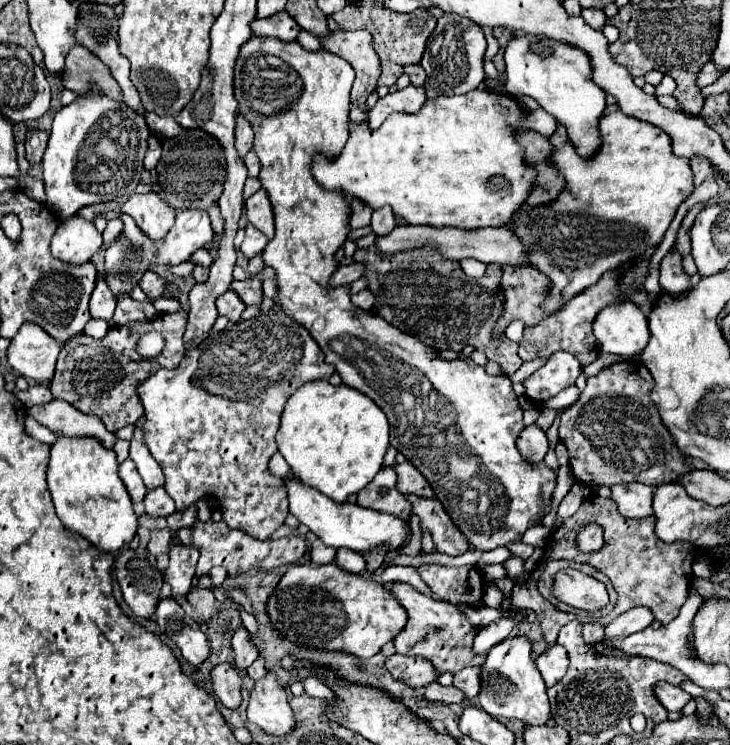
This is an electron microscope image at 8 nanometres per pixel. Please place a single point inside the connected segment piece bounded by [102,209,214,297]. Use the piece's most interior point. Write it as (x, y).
(128, 257)

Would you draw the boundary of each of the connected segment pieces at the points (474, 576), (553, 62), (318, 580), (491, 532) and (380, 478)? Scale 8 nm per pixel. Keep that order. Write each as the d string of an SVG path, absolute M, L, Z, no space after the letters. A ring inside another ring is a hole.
M428 563L416 567L416 571L436 599L474 609L484 607L484 579L478 567L444 567Z
M514 37L506 47L506 81L504 89L516 97L532 97L556 123L566 127L568 141L582 159L590 159L602 145L598 121L606 109L606 91L594 85L592 65L586 51L552 41L548 37Z
M290 565L268 601L270 621L298 645L348 651L360 659L374 657L406 625L408 613L398 599L368 575L354 575L338 565Z
M252 37L246 45L242 45L240 49L240 57L236 61L236 77L234 77L234 95L238 99L238 105L240 105L240 113L252 123L252 129L254 129L254 151L262 163L262 171L260 171L260 183L262 183L262 189L268 193L270 197L270 203L272 203L272 209L274 209L274 223L276 223L276 235L272 241L268 241L268 245L264 247L264 253L262 253L262 259L268 267L272 267L276 271L276 281L278 281L278 293L274 297L274 301L282 307L282 311L286 315L290 315L292 319L296 319L302 327L308 329L308 333L312 335L312 339L322 347L324 355L326 355L326 363L332 363L338 373L342 375L342 381L346 385L350 385L352 389L368 395L388 417L390 421L390 445L396 447L408 461L412 461L416 465L416 469L426 477L426 481L430 483L430 487L434 489L434 495L436 499L444 505L446 513L452 517L452 521L456 523L456 527L466 535L466 539L470 541L472 547L480 549L480 551L492 551L500 545L508 545L508 543L514 543L514 541L520 541L522 535L526 533L528 527L532 525L538 525L538 521L542 521L542 517L546 515L546 503L550 503L550 497L552 497L552 491L556 487L556 471L552 471L550 467L546 467L546 463L540 463L534 465L528 463L518 451L516 451L516 437L518 433L525 427L523 423L523 410L520 409L518 401L516 401L516 395L512 391L512 383L506 375L488 375L484 371L484 367L472 363L472 361L464 361L464 359L454 359L454 361L446 361L442 359L434 349L430 349L428 345L424 345L420 339L416 337L410 337L406 333L402 333L400 329L392 327L388 321L384 321L382 317L374 315L372 311L362 311L358 309L356 305L352 305L350 301L350 285L340 285L340 287L330 287L330 277L332 273L338 269L340 261L334 259L336 251L344 245L346 237L348 237L348 219L350 219L350 203L346 199L346 195L342 191L330 191L330 189L324 189L322 185L316 183L316 179L312 177L312 159L316 155L324 155L324 157L338 157L348 141L348 127L350 127L350 119L348 119L348 111L350 111L350 87L352 87L352 81L354 81L354 69L350 69L350 65L346 61L342 61L338 55L332 55L330 51L306 51L298 41L292 41L292 43L284 43L284 41L278 41L274 37ZM282 93L300 93L296 95L294 99L284 99ZM338 339L348 339L348 341L342 341L342 353L338 353L332 343Z
M392 467L376 473L374 481L370 481L370 485L366 485L362 493L358 493L358 505L384 511L384 513L392 513L396 517L410 515L410 501L406 499L406 495L398 493L396 473Z

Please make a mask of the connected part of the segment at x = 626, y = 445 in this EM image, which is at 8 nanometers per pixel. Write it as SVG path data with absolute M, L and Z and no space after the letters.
M622 361L588 377L580 399L562 413L558 435L570 453L570 467L576 479L588 487L618 485L618 483L666 483L666 427L660 419L658 407L650 399L654 379L640 361Z

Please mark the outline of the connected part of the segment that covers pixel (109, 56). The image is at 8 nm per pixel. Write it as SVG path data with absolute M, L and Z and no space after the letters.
M80 5L80 23L76 29L76 43L90 49L102 63L108 65L112 77L118 81L118 85L124 91L124 101L126 105L130 105L132 111L136 111L138 115L144 113L142 105L140 105L140 97L138 91L134 89L134 83L130 81L130 63L126 63L126 59L120 55L118 51L118 17L114 15L114 7L108 5Z

